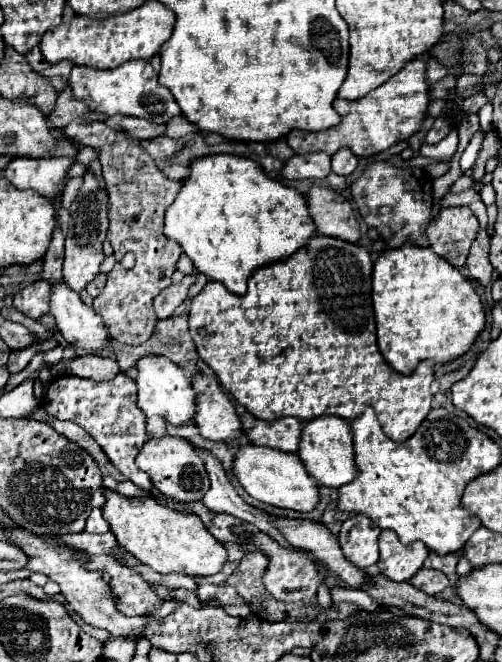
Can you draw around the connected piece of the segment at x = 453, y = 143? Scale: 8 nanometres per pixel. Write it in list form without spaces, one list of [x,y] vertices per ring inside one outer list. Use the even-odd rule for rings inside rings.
[[[452,130],[440,144],[424,144],[420,154],[426,156],[426,158],[438,158],[438,160],[447,160],[449,161],[452,156],[456,153],[458,148],[458,132]]]

